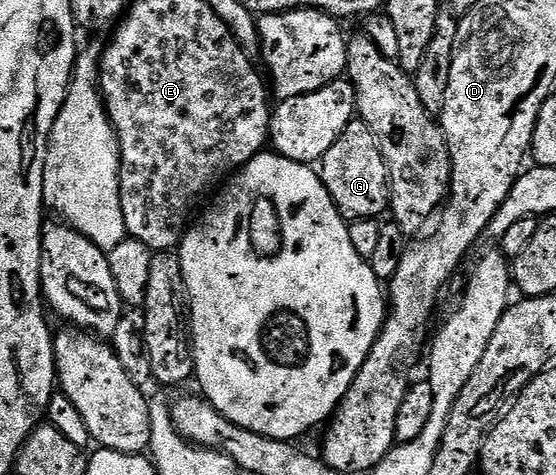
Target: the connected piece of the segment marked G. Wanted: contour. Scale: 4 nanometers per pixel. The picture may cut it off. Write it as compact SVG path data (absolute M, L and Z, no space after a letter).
M354 121L343 129L339 141L327 149L319 164L319 174L327 193L346 221L377 219L391 207L389 170L379 149L379 141L367 124Z

